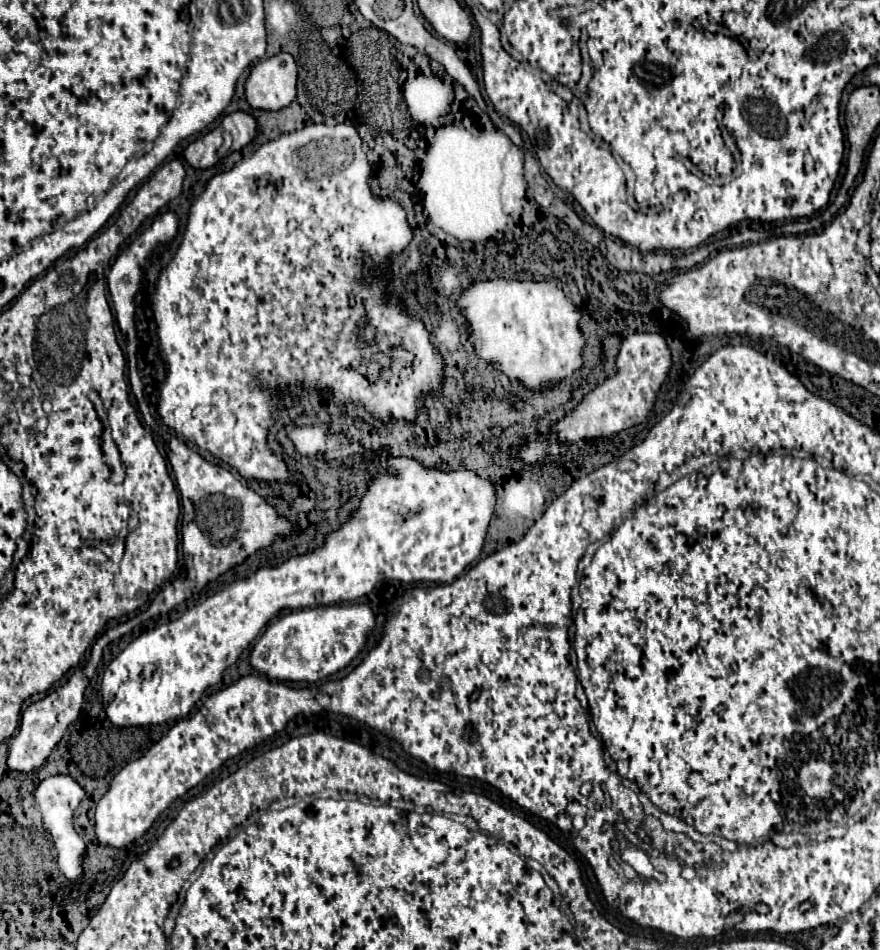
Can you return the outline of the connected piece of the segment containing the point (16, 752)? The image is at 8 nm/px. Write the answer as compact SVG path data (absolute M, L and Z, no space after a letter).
M76 671L72 675L72 679L68 679L60 689L56 689L54 693L46 695L42 701L36 701L24 709L22 719L20 719L20 731L14 735L14 739L10 743L10 751L8 751L8 769L10 771L28 773L28 771L34 771L44 765L44 761L50 757L52 747L60 743L68 725L78 719L88 683L90 681L84 675L84 671Z

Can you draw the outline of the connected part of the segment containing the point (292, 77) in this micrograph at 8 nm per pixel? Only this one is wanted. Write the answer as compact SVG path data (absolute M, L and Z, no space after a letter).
M278 53L258 61L244 85L246 101L252 109L276 111L286 107L296 97L298 67L290 53Z

